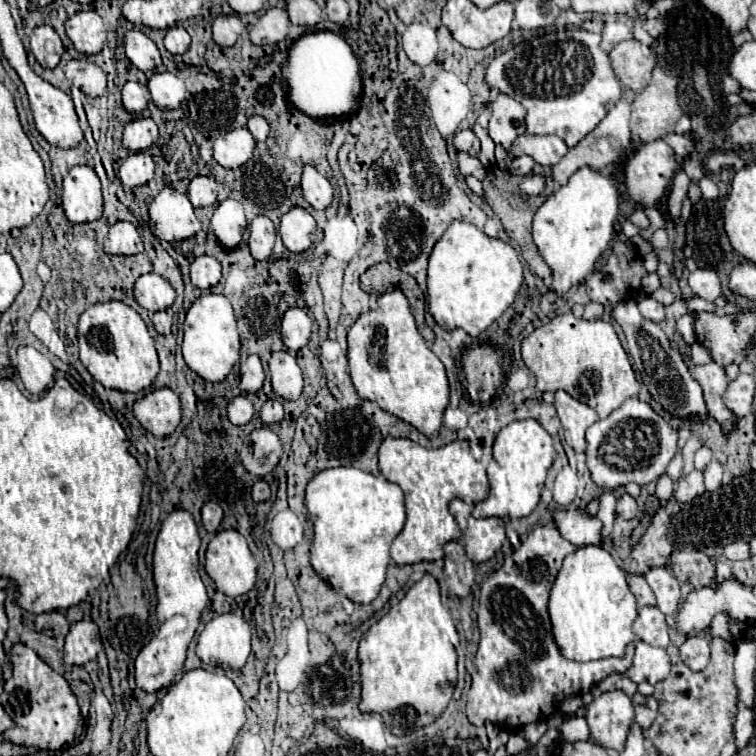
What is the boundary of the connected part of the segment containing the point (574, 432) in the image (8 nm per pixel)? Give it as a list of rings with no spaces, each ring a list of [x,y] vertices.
[[[565,391],[555,393],[555,409],[557,409],[557,415],[559,415],[563,431],[565,431],[565,441],[577,453],[585,451],[585,431],[589,425],[593,425],[599,419],[595,409],[573,399]]]

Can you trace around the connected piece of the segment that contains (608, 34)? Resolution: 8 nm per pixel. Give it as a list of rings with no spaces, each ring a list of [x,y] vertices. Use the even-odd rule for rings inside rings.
[[[605,23],[603,33],[601,33],[601,49],[609,53],[617,43],[623,39],[631,39],[631,31],[619,23]]]

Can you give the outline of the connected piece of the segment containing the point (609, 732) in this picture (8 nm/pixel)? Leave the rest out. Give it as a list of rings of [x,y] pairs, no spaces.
[[[607,691],[587,705],[585,719],[595,743],[621,753],[635,719],[635,705],[623,691]]]

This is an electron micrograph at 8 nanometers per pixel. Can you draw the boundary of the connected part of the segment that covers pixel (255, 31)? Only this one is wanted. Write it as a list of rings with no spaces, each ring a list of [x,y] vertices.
[[[269,9],[249,31],[253,45],[273,45],[287,37],[289,15],[285,9]]]

